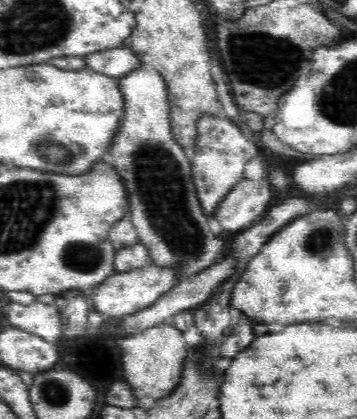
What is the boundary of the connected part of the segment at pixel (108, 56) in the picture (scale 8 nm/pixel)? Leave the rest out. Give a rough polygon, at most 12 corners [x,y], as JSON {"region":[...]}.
{"region":[[125,46],[88,54],[83,68],[115,80],[142,66]]}

